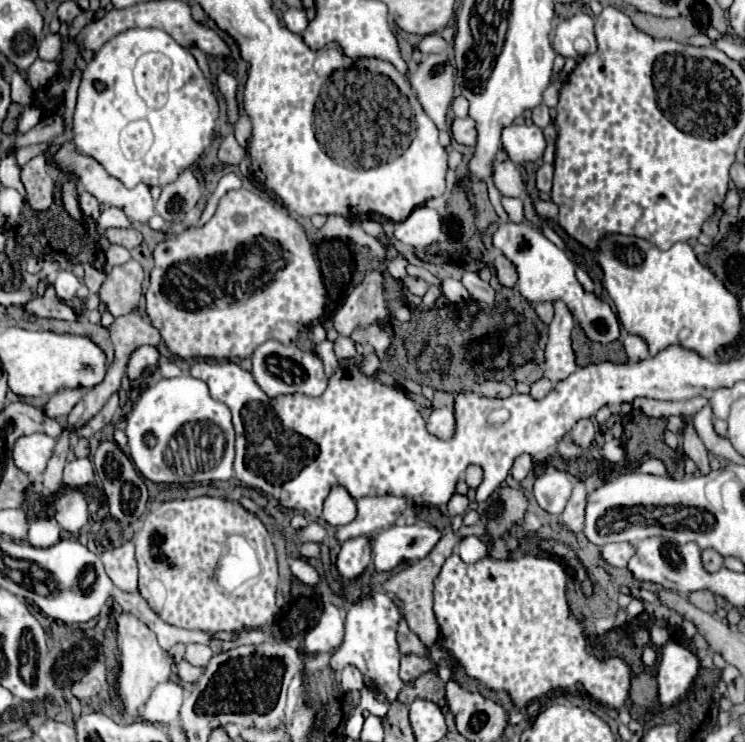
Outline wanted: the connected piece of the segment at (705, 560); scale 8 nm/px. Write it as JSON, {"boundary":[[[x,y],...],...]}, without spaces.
{"boundary":[[[702,550],[702,564],[708,572],[716,572],[722,568],[724,558],[716,550]]]}

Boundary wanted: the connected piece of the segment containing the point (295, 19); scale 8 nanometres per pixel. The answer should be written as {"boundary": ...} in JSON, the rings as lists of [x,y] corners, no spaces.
{"boundary":[[[288,8],[288,10],[284,12],[282,20],[284,20],[284,26],[286,26],[290,32],[302,34],[302,32],[306,30],[306,26],[308,26],[306,8],[300,8],[300,10],[298,10],[298,8]]]}

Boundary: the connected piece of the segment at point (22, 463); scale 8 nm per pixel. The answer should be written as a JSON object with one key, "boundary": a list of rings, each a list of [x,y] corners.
{"boundary":[[[44,432],[22,436],[14,444],[14,462],[28,476],[40,476],[52,456],[56,440]]]}

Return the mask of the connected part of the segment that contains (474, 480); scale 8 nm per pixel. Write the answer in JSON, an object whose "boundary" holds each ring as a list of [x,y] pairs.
{"boundary":[[[468,466],[464,472],[464,480],[470,488],[478,488],[482,482],[482,468],[480,466]]]}

